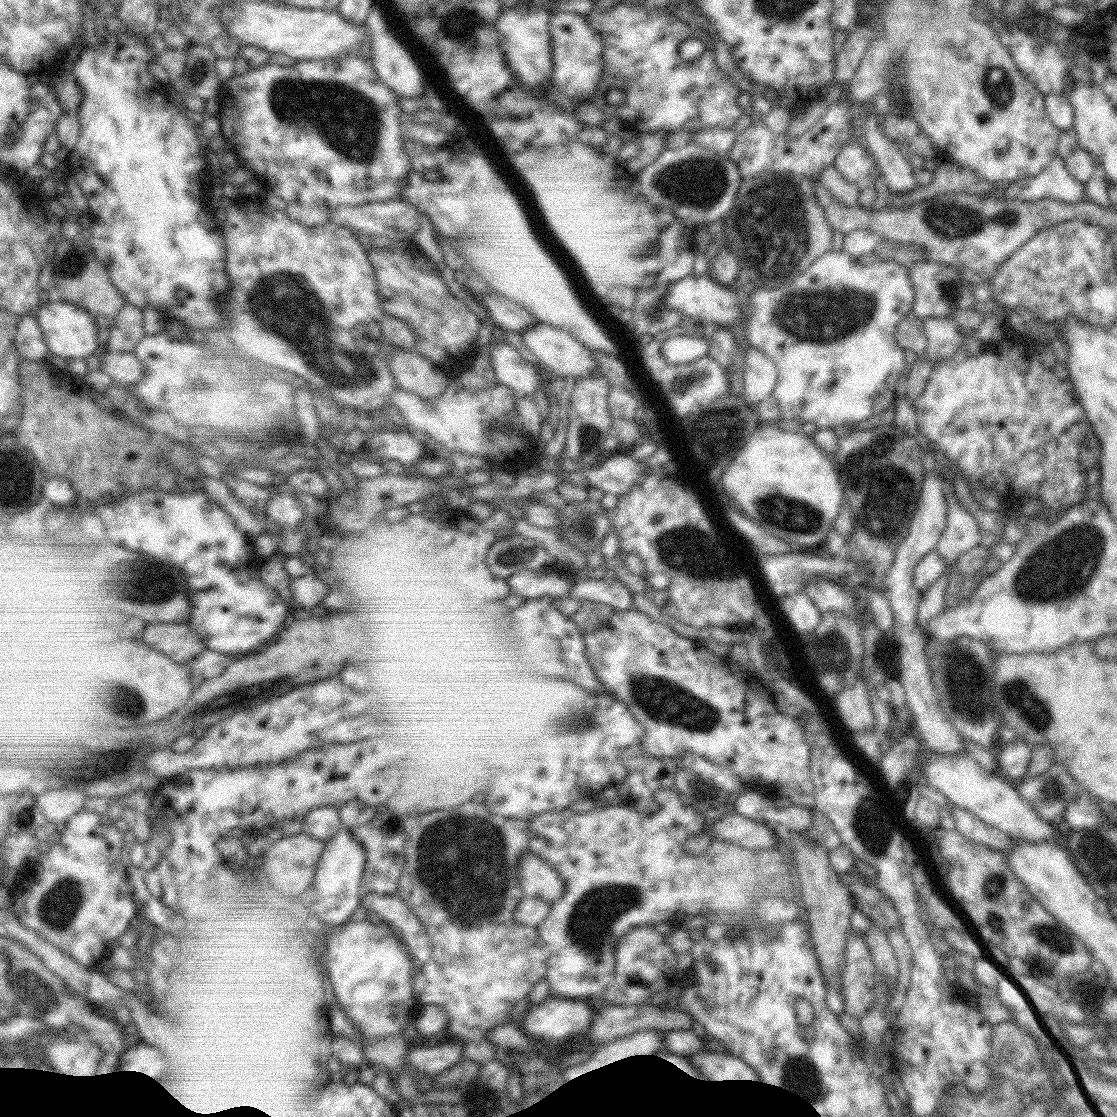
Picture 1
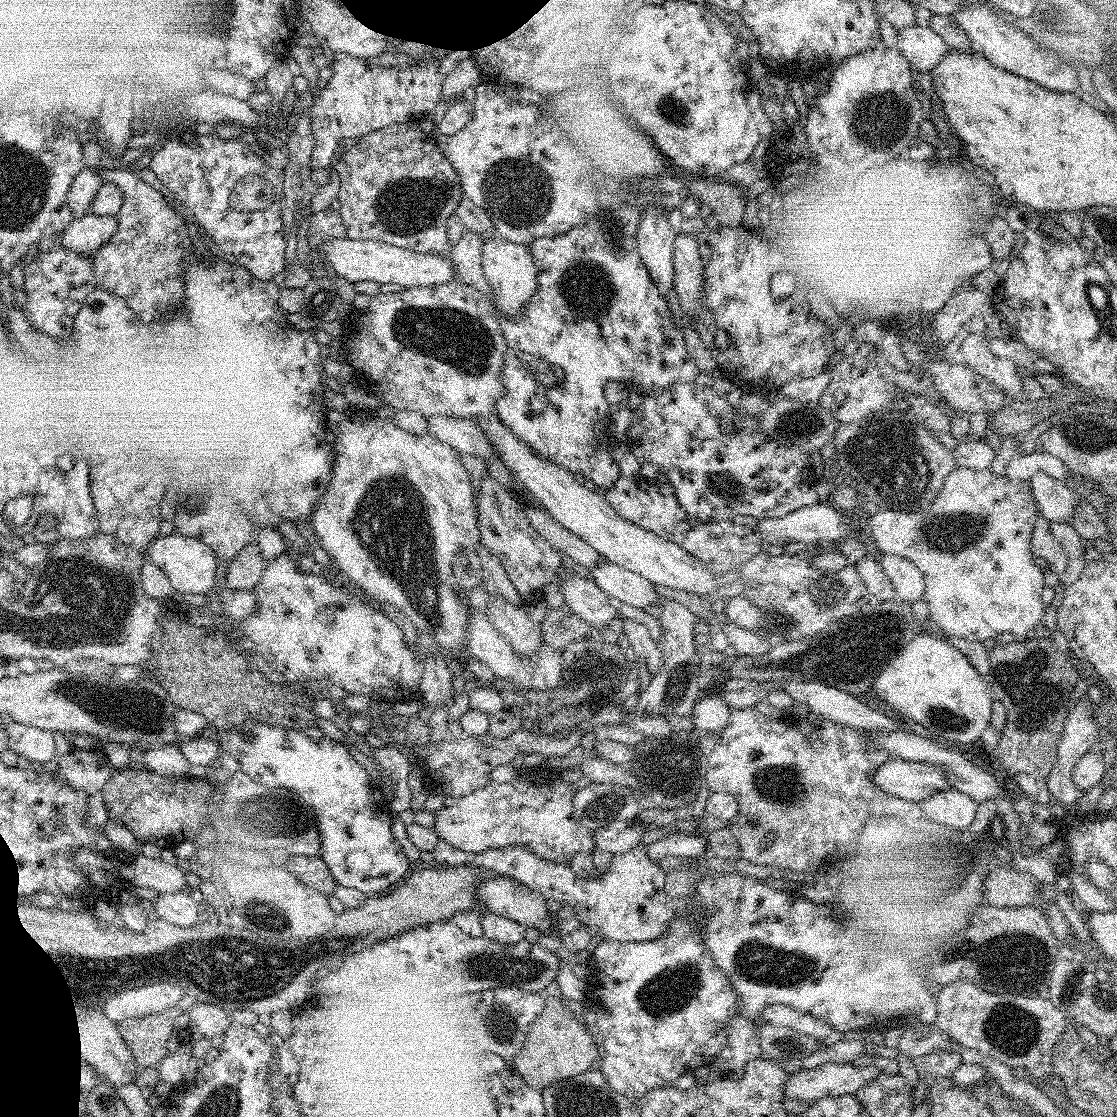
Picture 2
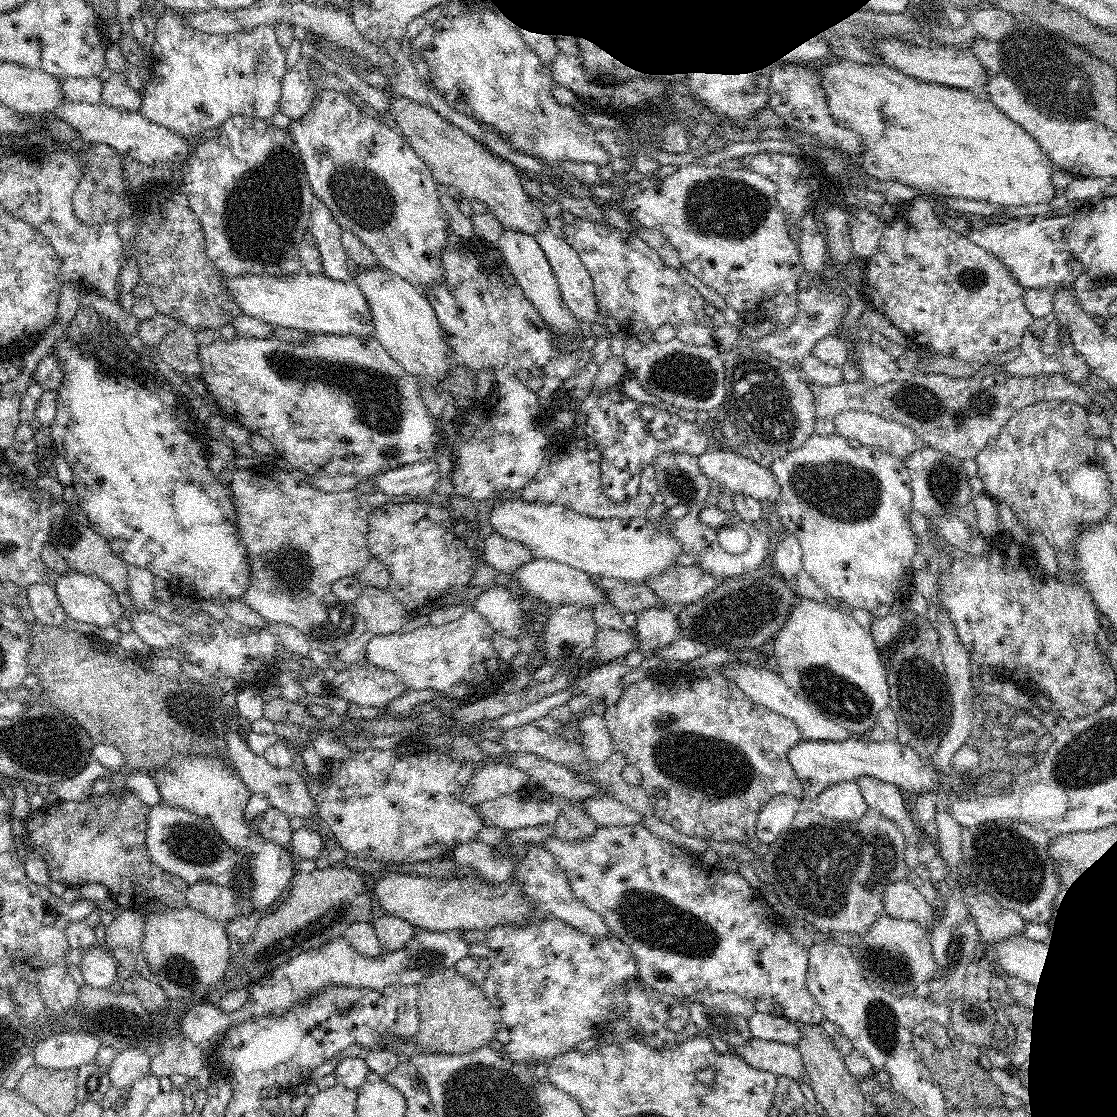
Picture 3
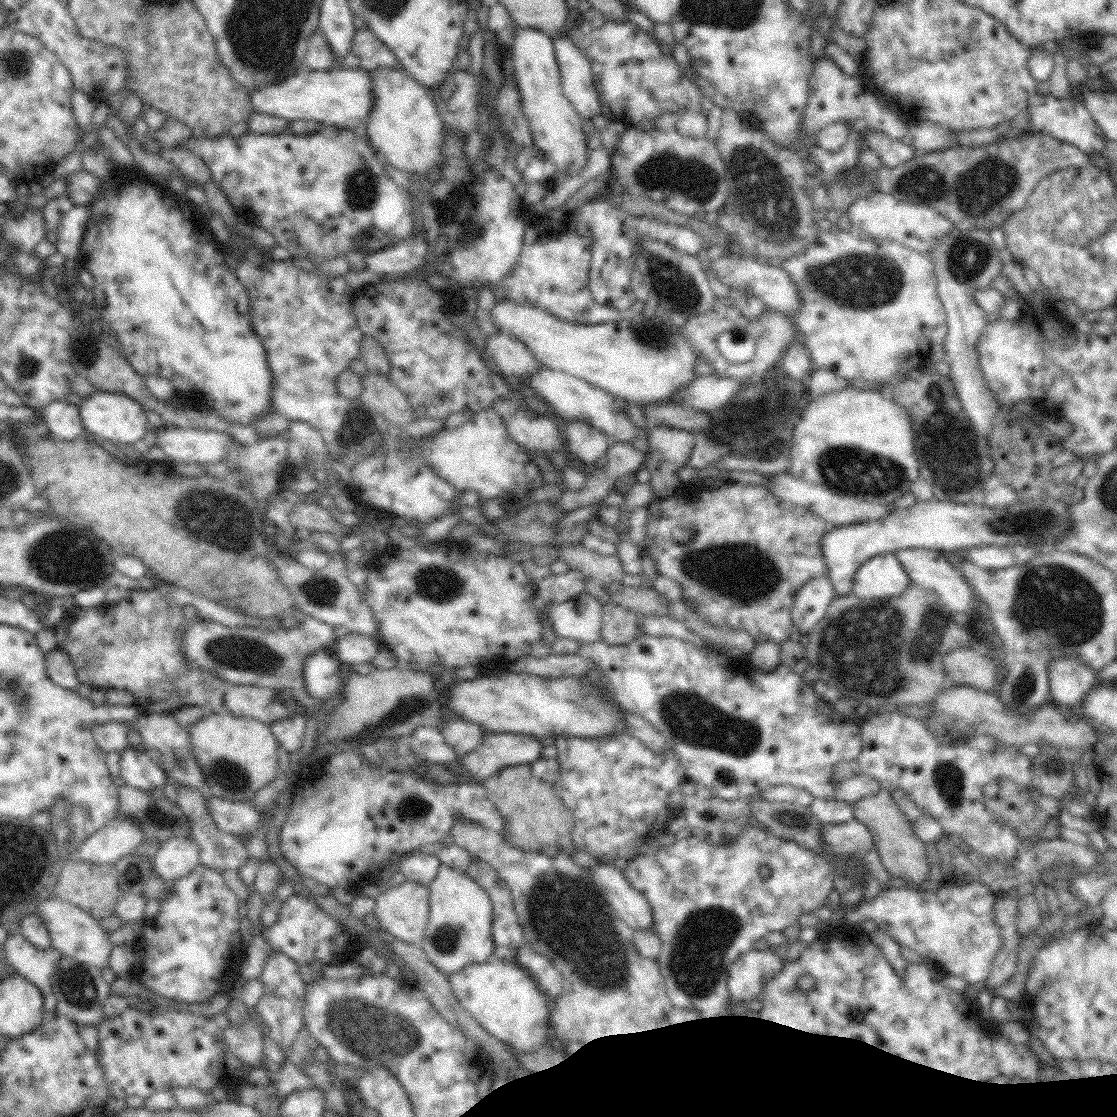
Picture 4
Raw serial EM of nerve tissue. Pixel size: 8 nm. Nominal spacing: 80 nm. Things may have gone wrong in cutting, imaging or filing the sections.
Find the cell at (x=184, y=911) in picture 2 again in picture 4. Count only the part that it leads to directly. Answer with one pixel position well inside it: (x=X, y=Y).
(x=140, y=772)

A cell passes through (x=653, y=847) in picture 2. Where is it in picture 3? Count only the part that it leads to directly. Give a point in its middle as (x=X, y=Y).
(x=609, y=813)

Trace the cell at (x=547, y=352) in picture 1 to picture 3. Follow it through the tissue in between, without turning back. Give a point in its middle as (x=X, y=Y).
(x=561, y=586)

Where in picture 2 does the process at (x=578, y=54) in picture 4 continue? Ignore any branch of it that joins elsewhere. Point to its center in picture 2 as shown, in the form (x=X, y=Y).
(x=688, y=266)

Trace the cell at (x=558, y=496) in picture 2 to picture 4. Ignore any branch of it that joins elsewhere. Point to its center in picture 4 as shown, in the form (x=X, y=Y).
(x=647, y=360)

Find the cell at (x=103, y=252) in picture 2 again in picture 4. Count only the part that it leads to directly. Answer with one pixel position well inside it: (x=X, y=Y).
(x=14, y=107)

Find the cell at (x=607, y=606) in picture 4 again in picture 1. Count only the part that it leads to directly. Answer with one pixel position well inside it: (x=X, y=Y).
(x=593, y=616)

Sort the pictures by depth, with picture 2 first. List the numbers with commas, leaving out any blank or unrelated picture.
2, 1, 3, 4

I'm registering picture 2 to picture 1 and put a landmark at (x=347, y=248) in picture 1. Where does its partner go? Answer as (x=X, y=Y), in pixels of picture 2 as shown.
(x=454, y=460)

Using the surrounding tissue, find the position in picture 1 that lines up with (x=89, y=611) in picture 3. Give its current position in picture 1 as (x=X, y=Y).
(x=73, y=346)

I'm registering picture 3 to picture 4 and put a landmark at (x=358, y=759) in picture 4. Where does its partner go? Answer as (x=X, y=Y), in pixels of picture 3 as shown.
(x=302, y=960)

